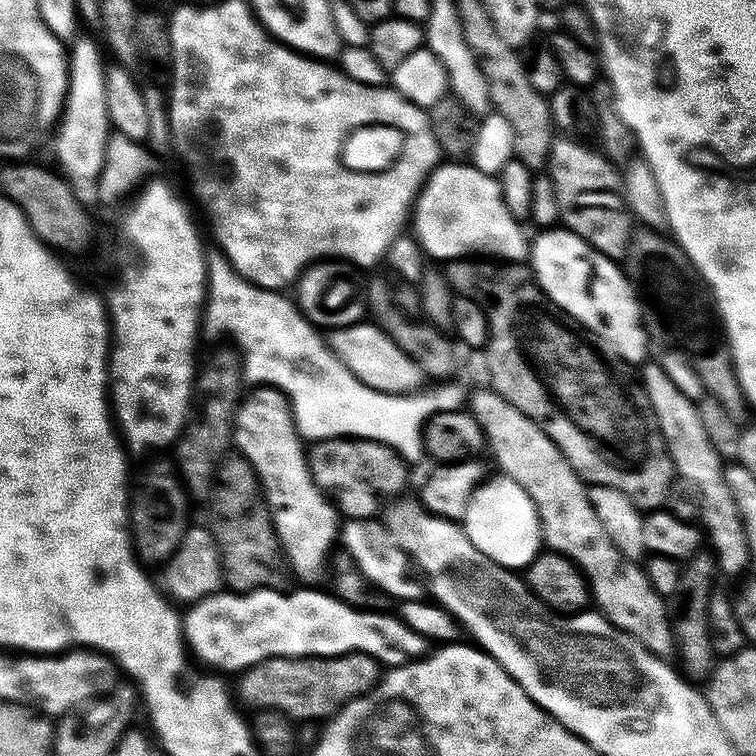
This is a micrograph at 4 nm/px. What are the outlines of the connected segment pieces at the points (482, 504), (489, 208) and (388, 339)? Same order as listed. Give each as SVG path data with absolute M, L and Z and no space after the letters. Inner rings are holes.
M503 474L496 476L488 482L483 481L471 492L462 519L462 530L473 549L509 570L522 570L529 567L541 551L540 517L529 494L514 479Z
M468 162L444 163L448 164L431 169L433 172L425 179L410 213L410 228L419 247L440 260L436 262L468 258L473 254L487 254L504 262L527 261L529 237L524 237L521 221L506 210L497 177L479 172Z
M361 321L348 328L335 328L325 333L325 343L341 363L364 385L386 394L406 394L422 377L421 369L395 340L375 322Z

